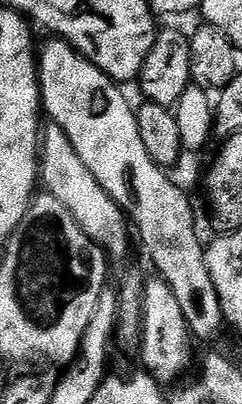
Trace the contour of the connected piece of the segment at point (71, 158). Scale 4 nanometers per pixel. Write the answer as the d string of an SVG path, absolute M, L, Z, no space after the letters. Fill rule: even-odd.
M48 124L43 127L42 130L42 186L47 193L54 195L61 204L70 212L70 216L74 216L74 220L84 229L88 235L92 238L92 241L105 251L109 259L115 260L115 258L124 258L128 254L128 230L130 234L130 222L126 217L123 210L121 210L118 203L116 203L111 196L106 192L106 188L102 188L102 184L98 184L98 180L94 180L94 172L90 172L90 168L86 168L86 164L82 164L82 156L78 156L78 152L74 152L74 144L70 144L70 136L66 136L66 132L62 127L55 124Z

